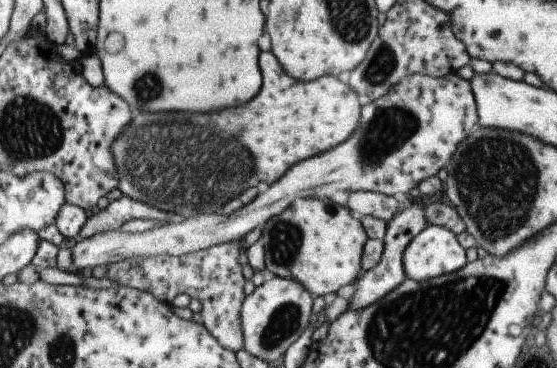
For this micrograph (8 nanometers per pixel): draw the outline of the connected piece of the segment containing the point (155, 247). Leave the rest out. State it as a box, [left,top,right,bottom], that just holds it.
[67,73,477,273]

